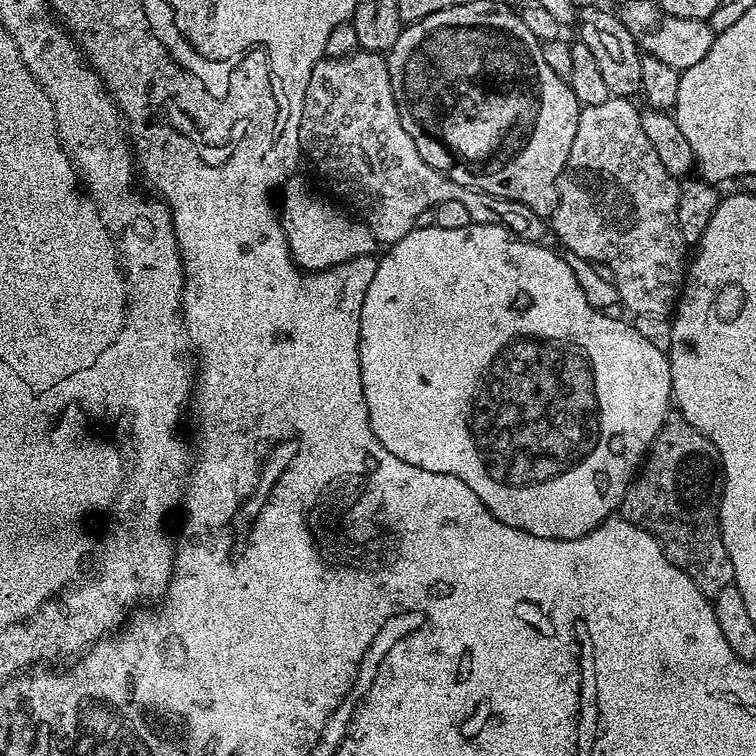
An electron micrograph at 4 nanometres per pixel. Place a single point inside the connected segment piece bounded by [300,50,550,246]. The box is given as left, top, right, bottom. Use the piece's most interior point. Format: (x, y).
(350, 127)

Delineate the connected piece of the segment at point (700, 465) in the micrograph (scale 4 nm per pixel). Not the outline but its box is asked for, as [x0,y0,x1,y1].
[619,418,734,598]

